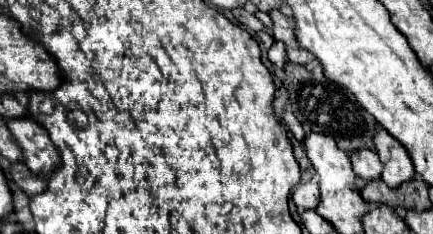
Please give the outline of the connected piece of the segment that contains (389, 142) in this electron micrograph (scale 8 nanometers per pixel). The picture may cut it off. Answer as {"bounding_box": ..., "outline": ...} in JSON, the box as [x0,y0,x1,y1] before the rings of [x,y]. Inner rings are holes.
{"bounding_box":[374,126,414,186],"outline":[[[376,126],[374,148],[384,166],[382,180],[388,186],[400,186],[402,182],[408,182],[414,176],[414,166],[406,148],[396,138],[392,138],[382,126]]]}

